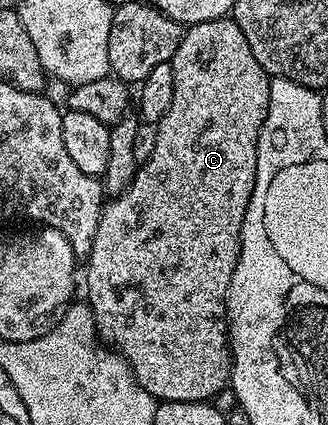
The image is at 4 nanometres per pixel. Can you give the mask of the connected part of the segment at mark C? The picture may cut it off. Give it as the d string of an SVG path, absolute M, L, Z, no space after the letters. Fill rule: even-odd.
M219 17L215 21L206 21L190 26L184 32L177 51L171 56L173 67L173 103L169 103L169 111L157 122L155 134L157 147L153 147L153 155L140 164L125 192L112 196L104 204L103 214L97 227L97 235L93 239L91 252L85 258L87 264L87 297L95 316L95 327L98 336L108 346L114 347L123 354L123 358L131 365L135 378L149 391L156 402L164 401L205 401L210 402L222 388L229 385L231 379L231 346L229 344L229 314L227 302L231 292L231 280L239 262L239 236L243 233L243 220L251 202L251 186L255 175L255 143L259 140L259 128L267 114L269 103L269 75L257 63L241 27L233 19Z

